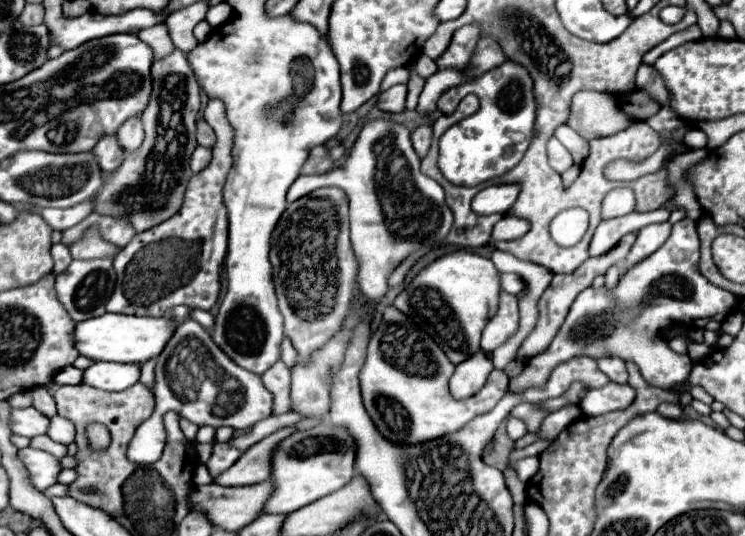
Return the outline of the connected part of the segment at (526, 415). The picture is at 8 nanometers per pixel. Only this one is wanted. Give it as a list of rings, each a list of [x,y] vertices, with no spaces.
[[[519,403],[515,405],[515,409],[511,411],[511,415],[521,417],[527,423],[529,431],[539,433],[539,427],[543,423],[543,419],[549,415],[545,409],[539,409],[539,403]]]

